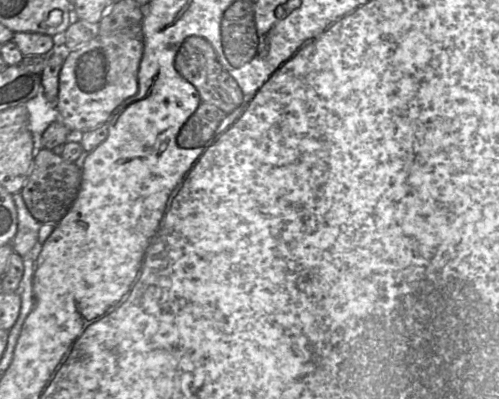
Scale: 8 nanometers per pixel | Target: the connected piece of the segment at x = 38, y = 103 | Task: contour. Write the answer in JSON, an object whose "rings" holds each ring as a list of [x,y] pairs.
{"rings":[[[40,90],[25,105],[28,109],[27,129],[32,134],[36,148],[42,148],[42,134],[51,123],[59,119],[59,113],[55,104],[46,98],[43,90]]]}

